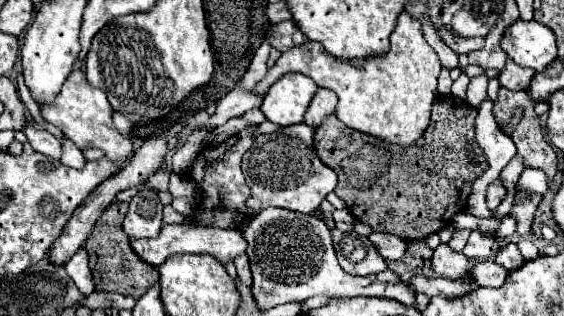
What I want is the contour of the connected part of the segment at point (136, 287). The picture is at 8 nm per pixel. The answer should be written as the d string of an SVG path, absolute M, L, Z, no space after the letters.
M114 201L96 221L84 247L90 255L90 269L92 269L92 277L96 283L96 291L100 291L100 293L114 291L114 293L122 293L122 295L130 295L130 297L138 299L138 297L142 297L142 293L148 291L150 285L154 285L158 281L160 273L156 267L148 265L134 253L134 249L130 245L130 237L122 229L122 221L124 221L126 213L128 213L128 203Z

